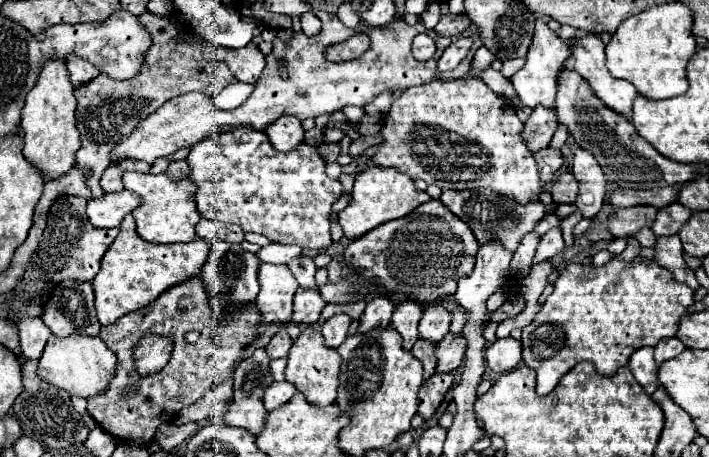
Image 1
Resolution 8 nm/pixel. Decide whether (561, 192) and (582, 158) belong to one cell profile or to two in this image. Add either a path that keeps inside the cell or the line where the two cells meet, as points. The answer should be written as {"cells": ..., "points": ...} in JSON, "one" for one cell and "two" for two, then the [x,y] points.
{"cells":"two","points":[[572,171],[572,174],[574,174],[579,184],[579,194],[577,195],[576,201],[574,203]]}

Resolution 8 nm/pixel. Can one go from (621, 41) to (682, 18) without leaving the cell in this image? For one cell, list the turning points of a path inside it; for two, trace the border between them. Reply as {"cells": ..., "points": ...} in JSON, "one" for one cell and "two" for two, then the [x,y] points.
{"cells":"one","points":[[651,20]]}

